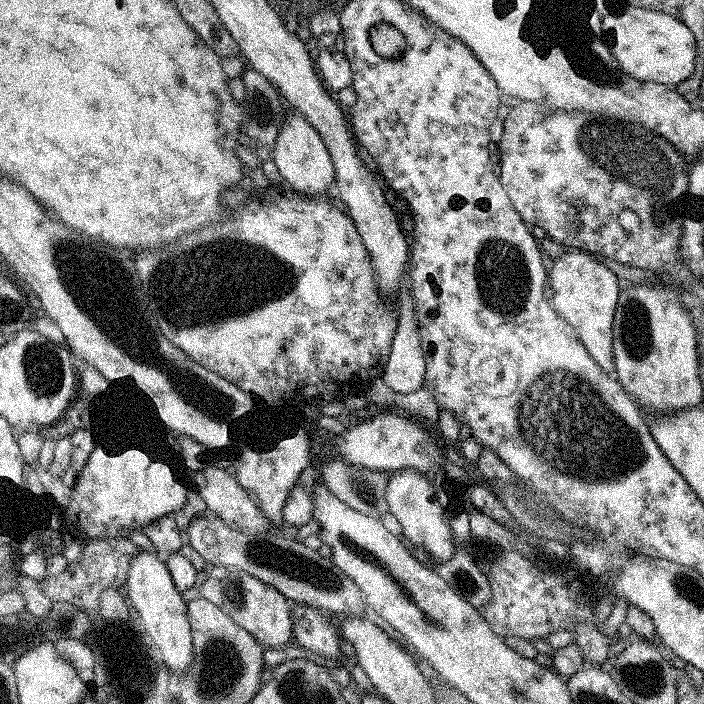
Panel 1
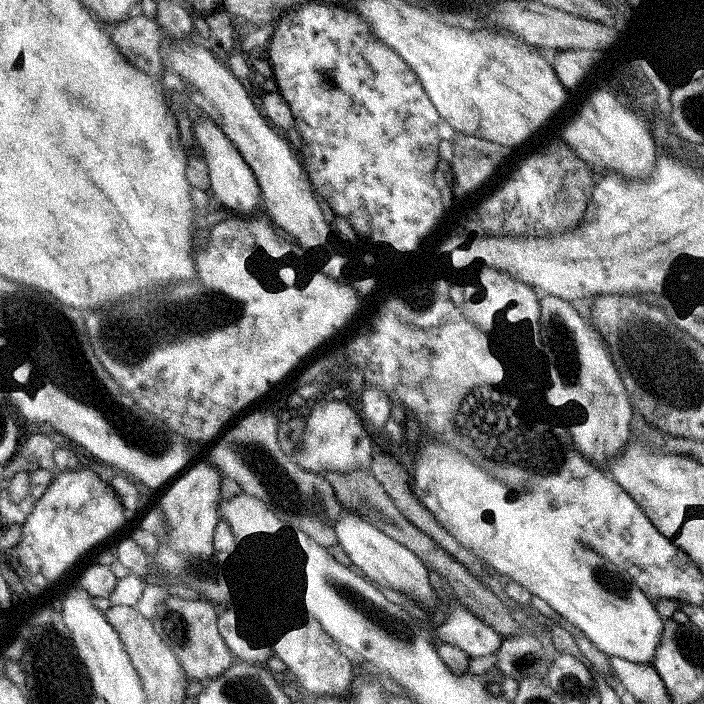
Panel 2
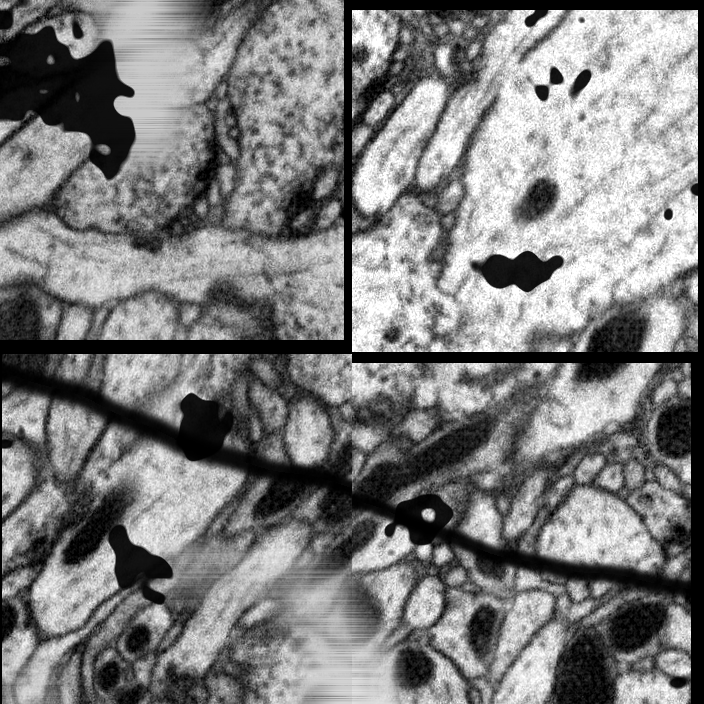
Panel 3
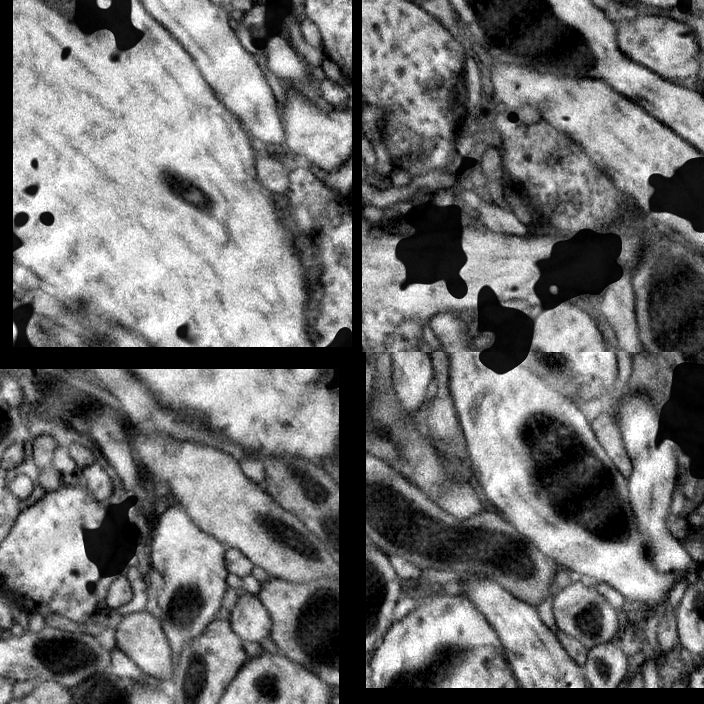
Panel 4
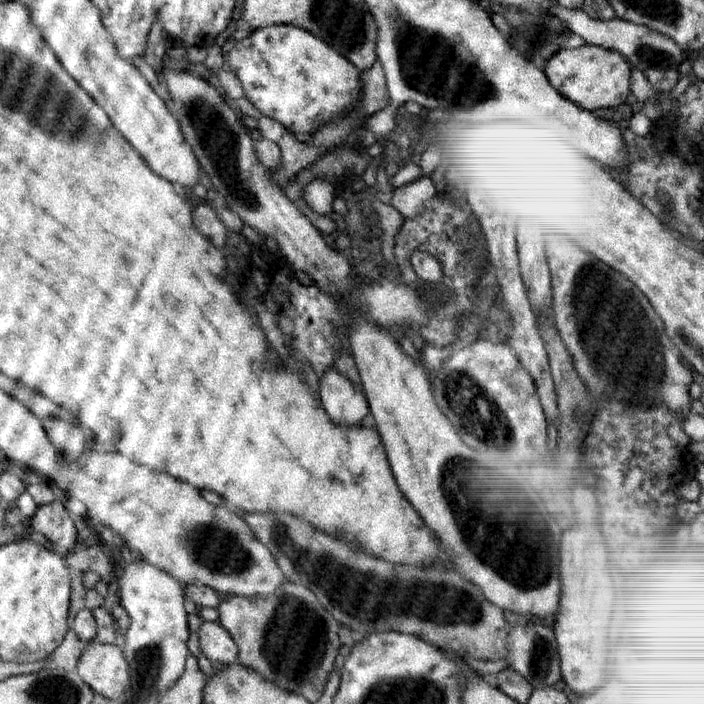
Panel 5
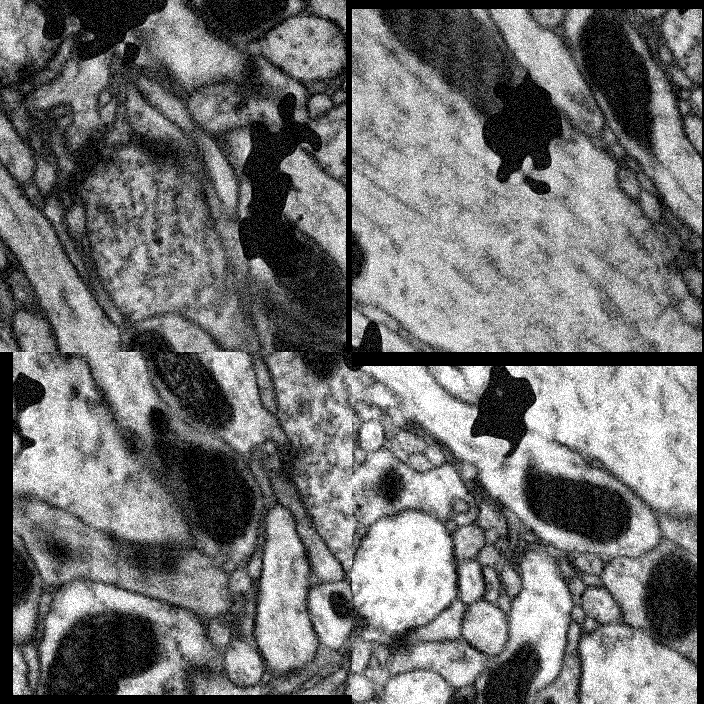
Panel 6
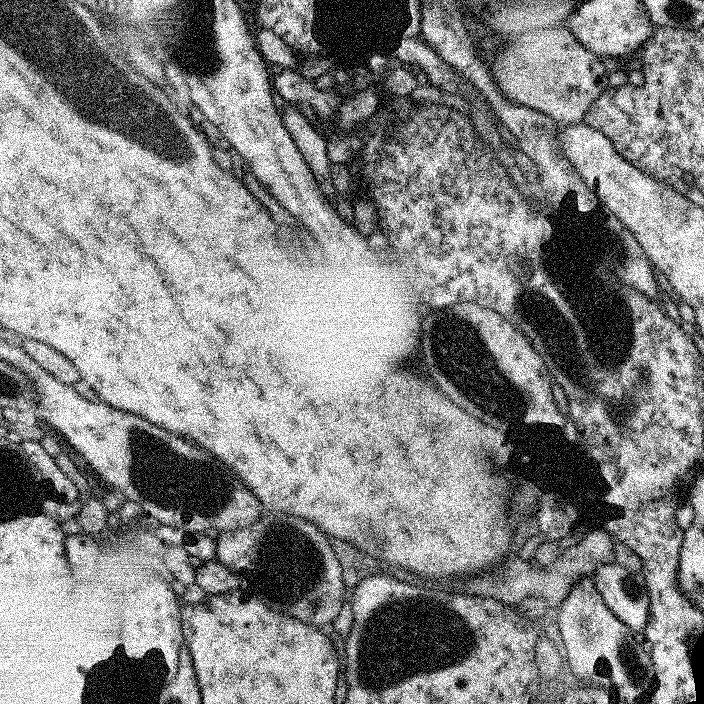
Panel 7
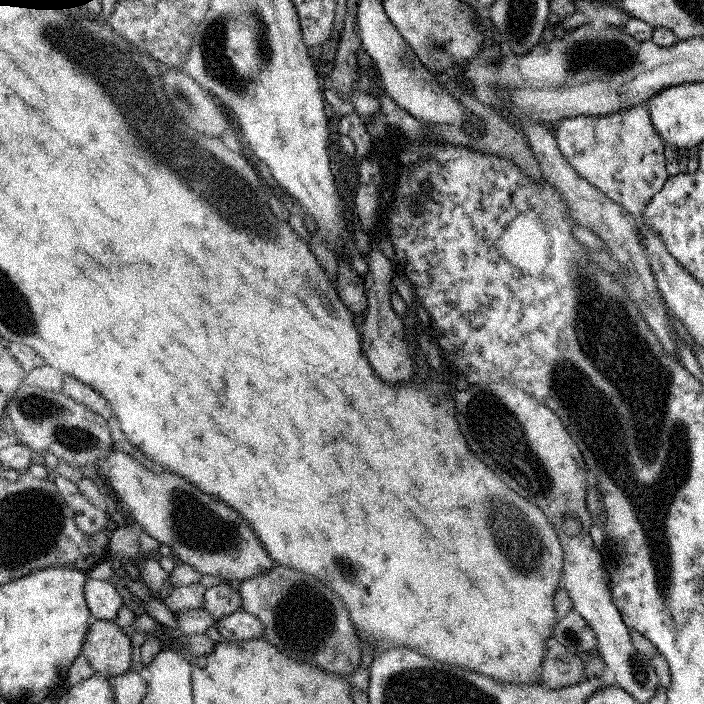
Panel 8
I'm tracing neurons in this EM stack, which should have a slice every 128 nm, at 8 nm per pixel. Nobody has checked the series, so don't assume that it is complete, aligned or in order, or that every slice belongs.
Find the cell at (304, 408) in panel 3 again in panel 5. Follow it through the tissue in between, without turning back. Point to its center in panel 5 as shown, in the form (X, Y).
(346, 406)

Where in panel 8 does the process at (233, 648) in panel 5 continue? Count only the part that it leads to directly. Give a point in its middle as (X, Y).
(240, 626)

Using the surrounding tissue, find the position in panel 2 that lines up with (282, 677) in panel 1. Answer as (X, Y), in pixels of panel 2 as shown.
(225, 696)

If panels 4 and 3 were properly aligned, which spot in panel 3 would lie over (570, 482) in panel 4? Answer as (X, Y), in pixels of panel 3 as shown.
(155, 473)

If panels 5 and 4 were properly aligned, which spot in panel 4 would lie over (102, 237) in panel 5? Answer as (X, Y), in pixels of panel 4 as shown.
(177, 180)

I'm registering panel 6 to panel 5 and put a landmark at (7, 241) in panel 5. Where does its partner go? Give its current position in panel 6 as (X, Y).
(420, 195)

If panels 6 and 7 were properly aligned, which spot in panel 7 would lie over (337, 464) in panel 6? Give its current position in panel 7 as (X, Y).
(632, 448)

